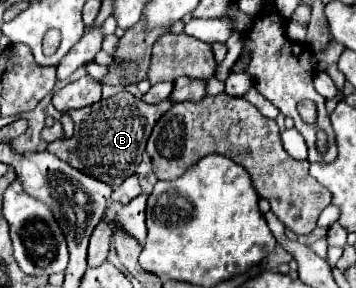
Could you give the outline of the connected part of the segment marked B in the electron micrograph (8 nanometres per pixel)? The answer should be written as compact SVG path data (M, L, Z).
M112 97L102 99L96 105L88 105L88 109L76 109L74 135L66 141L52 141L48 145L48 151L58 155L72 167L88 173L90 177L96 177L112 187L118 187L126 177L136 173L152 127L170 107L172 107L170 101L148 105L144 101L112 101Z

